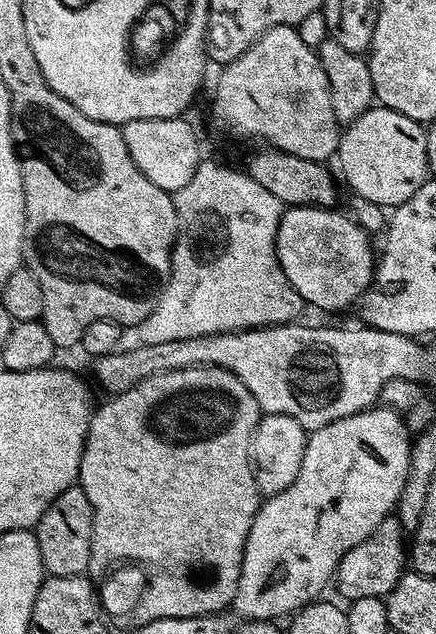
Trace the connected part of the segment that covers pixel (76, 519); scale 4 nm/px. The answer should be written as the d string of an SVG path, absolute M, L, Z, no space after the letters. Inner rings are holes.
M75 484L60 492L60 496L48 504L36 527L43 571L55 578L85 575L91 569L93 527L92 504L88 504L88 496L84 496L82 487Z

